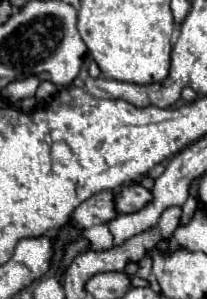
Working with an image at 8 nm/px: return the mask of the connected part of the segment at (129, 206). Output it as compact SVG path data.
M138 181L122 185L120 191L114 195L116 213L134 213L142 209L152 199L152 193Z

